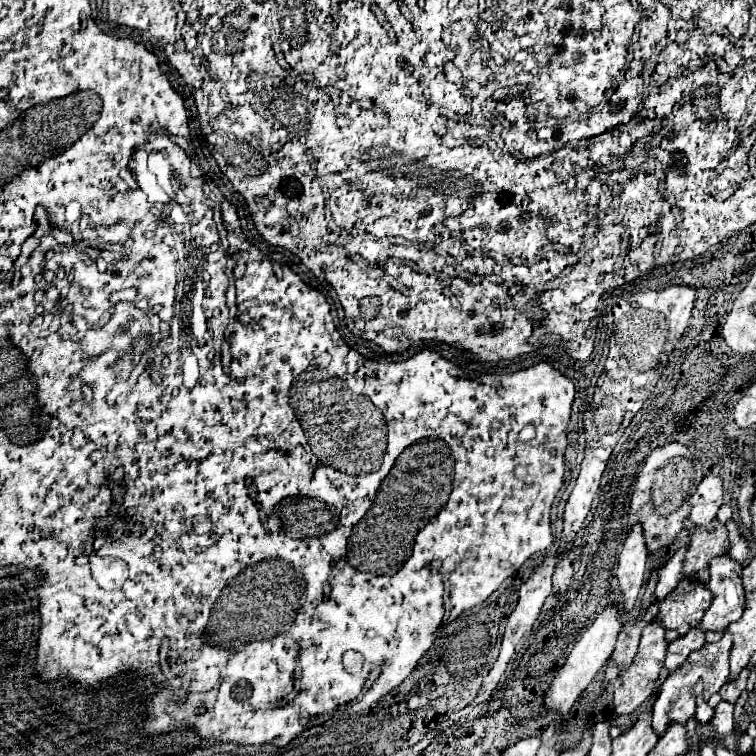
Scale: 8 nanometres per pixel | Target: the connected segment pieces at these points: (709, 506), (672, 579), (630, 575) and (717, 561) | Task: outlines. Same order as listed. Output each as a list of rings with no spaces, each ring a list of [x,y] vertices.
[[[704,476],[698,484],[698,490],[690,496],[690,516],[688,520],[696,526],[710,526],[716,518],[718,508],[724,504],[722,500],[722,478],[720,476]]]
[[[684,548],[676,550],[674,556],[668,560],[668,564],[664,564],[658,570],[660,576],[658,576],[656,588],[654,588],[654,594],[658,596],[658,600],[668,596],[668,592],[672,592],[680,584],[680,580],[682,580],[682,576],[680,576],[680,560],[684,560]]]
[[[630,528],[616,564],[616,582],[622,594],[622,604],[618,606],[620,612],[634,610],[640,586],[644,582],[646,574],[646,562],[648,562],[648,550],[644,544],[642,528]]]
[[[724,556],[710,560],[710,582],[706,588],[712,592],[712,604],[700,620],[702,632],[724,632],[730,622],[740,620],[744,612],[744,588],[740,580],[742,564]]]

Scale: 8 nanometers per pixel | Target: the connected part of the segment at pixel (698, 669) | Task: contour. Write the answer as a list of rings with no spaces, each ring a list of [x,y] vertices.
[[[724,632],[722,640],[718,644],[712,644],[712,648],[700,648],[698,652],[692,652],[688,656],[688,660],[678,668],[678,672],[670,674],[666,678],[666,682],[660,688],[660,694],[654,700],[654,712],[652,712],[652,726],[656,730],[656,734],[664,732],[666,724],[670,722],[680,722],[686,724],[688,718],[694,716],[696,704],[694,704],[694,694],[692,694],[692,686],[696,684],[698,678],[704,680],[704,698],[708,700],[714,692],[720,690],[720,686],[724,684],[726,676],[730,674],[730,666],[728,666],[728,658],[730,658],[730,650],[732,650],[732,634]]]

